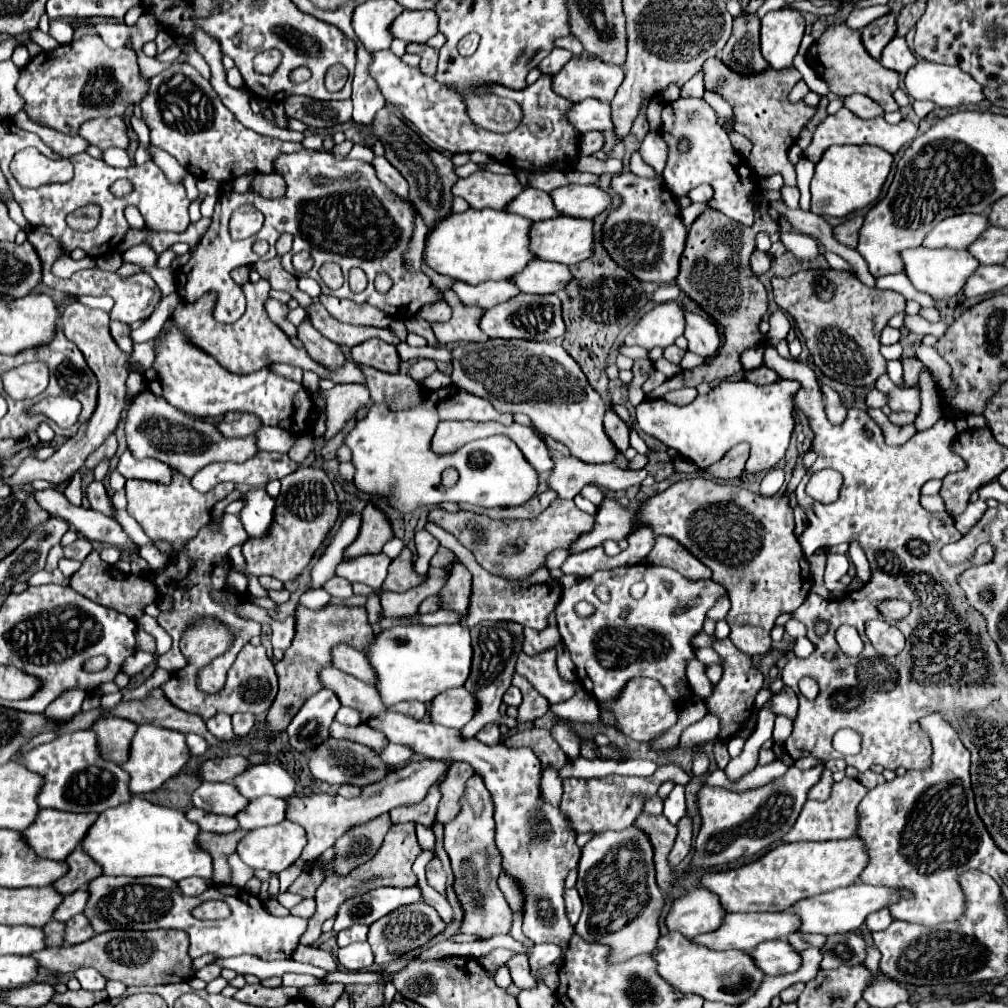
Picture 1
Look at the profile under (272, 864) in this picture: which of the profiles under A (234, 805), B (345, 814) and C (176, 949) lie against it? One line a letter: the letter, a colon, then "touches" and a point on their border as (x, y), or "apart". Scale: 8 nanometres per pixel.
A: apart
B: touches (305, 836)
C: apart

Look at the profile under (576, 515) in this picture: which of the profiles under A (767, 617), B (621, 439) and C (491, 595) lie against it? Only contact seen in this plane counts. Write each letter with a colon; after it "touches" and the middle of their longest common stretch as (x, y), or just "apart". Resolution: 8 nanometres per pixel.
A: touches (584, 533)
B: apart
C: touches (476, 558)

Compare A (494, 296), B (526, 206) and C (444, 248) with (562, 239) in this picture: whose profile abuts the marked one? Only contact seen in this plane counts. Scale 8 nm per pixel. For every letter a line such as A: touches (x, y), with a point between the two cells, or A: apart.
A: apart
B: touches (547, 219)
C: touches (529, 241)

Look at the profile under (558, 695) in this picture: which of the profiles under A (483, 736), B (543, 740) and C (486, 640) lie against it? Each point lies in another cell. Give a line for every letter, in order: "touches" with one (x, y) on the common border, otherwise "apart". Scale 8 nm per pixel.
A: apart
B: apart
C: touches (516, 661)

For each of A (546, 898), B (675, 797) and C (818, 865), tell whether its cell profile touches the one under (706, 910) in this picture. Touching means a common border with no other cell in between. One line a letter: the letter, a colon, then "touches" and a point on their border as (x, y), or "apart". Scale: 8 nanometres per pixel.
A: apart
B: apart
C: touches (718, 897)

